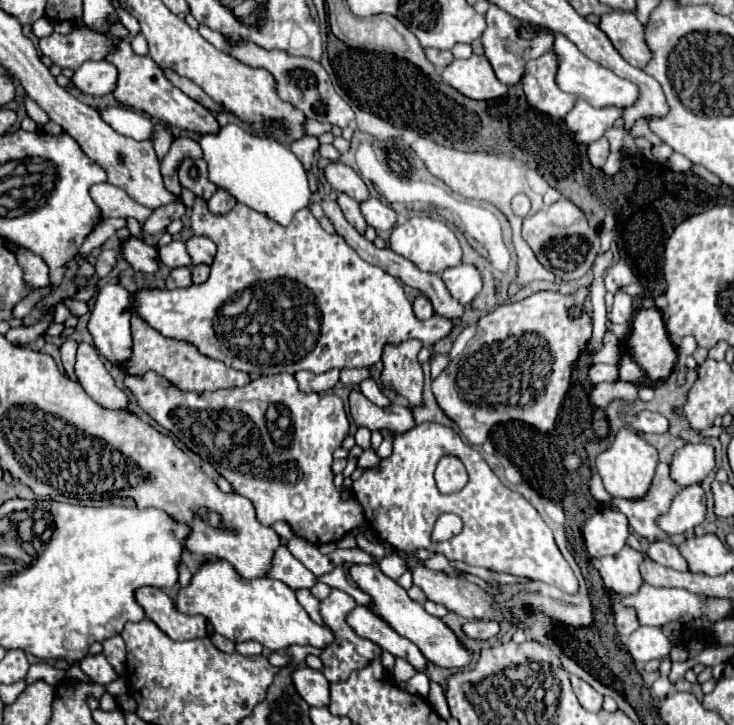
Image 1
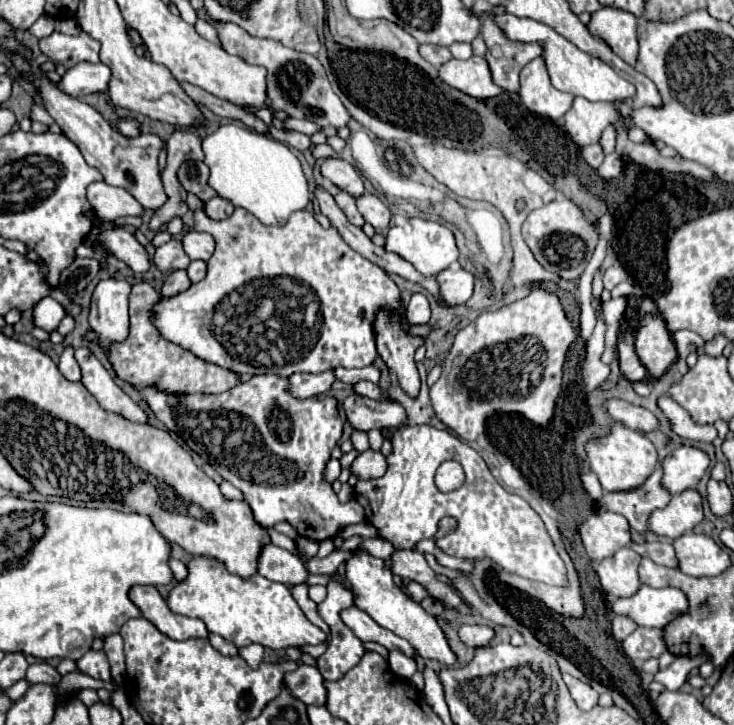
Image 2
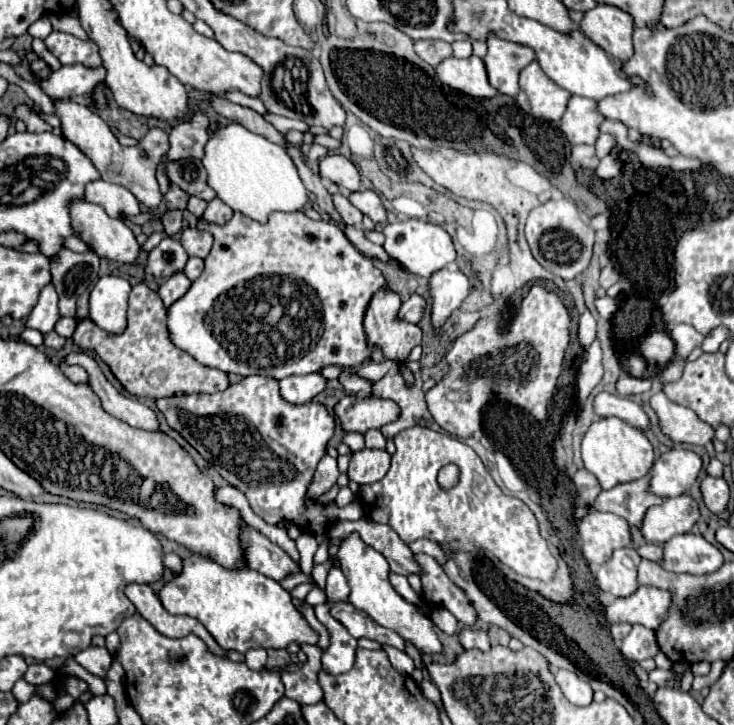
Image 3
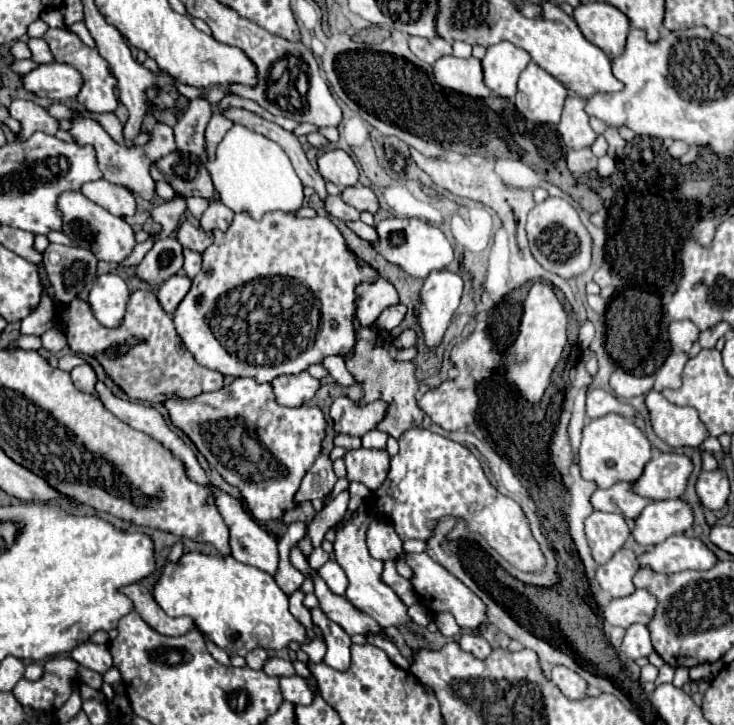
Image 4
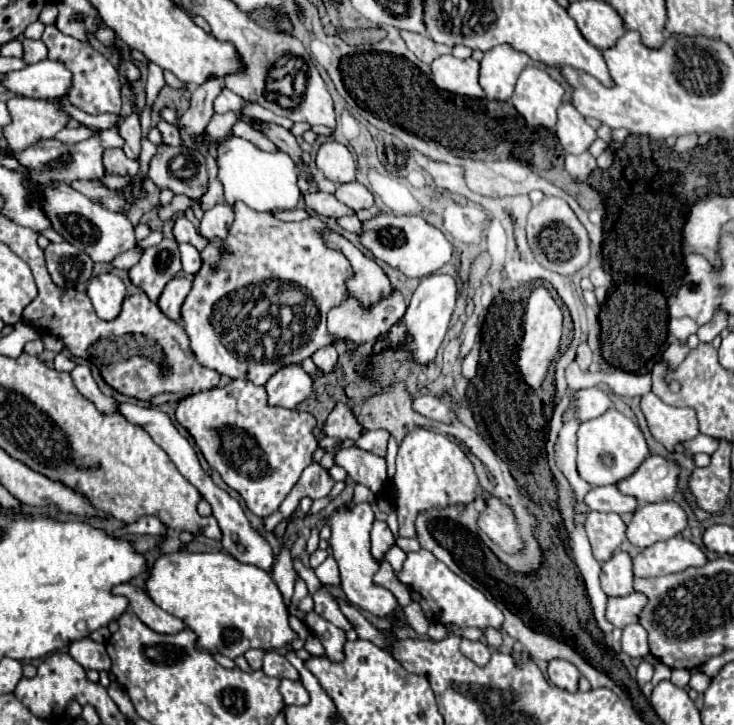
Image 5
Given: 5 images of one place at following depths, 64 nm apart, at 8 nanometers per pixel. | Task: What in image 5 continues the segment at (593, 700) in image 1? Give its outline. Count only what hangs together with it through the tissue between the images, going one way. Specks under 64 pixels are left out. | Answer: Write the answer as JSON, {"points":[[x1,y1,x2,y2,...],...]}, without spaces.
{"points":[[550,660,548,664,548,678,554,686,562,688,562,690,578,690,578,668,574,664,568,664,568,660]]}

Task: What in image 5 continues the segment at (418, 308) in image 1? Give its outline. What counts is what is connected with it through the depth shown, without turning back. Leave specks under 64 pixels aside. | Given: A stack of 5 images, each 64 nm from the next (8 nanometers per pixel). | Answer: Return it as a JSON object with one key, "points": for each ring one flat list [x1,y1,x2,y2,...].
{"points":[[396,288,388,296,378,300,378,304,368,306,368,308,362,308,360,300,356,300,356,296,348,294,344,298,344,304,338,304,336,308,332,308,332,312,328,312,328,334,336,336,336,346,340,346,340,344,366,344,366,342,374,342,394,322,398,322,404,316,404,312,406,312,404,294,400,290,396,290]]}

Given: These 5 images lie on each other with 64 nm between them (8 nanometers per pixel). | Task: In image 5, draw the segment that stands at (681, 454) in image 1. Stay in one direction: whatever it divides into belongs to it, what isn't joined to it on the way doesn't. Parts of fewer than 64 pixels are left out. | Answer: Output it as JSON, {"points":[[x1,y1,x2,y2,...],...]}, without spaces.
{"points":[[648,456,632,476,616,482,620,492,634,496,638,504,664,502,676,492,678,466,662,456]]}

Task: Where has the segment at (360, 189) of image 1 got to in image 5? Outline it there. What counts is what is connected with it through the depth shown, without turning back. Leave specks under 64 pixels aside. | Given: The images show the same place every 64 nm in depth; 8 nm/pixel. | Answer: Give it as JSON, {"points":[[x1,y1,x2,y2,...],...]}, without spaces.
{"points":[[326,140,320,144,318,156,316,156,316,166,334,184,352,182,356,176,354,156,348,152,348,148,344,144,340,144,336,140]]}

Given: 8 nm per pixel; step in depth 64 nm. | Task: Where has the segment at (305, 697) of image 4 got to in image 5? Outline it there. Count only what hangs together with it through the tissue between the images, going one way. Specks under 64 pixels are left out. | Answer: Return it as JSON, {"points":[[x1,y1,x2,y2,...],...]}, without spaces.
{"points":[[282,680,280,684,280,694,284,698,284,704,308,704,310,696,302,682,292,682,292,680]]}

